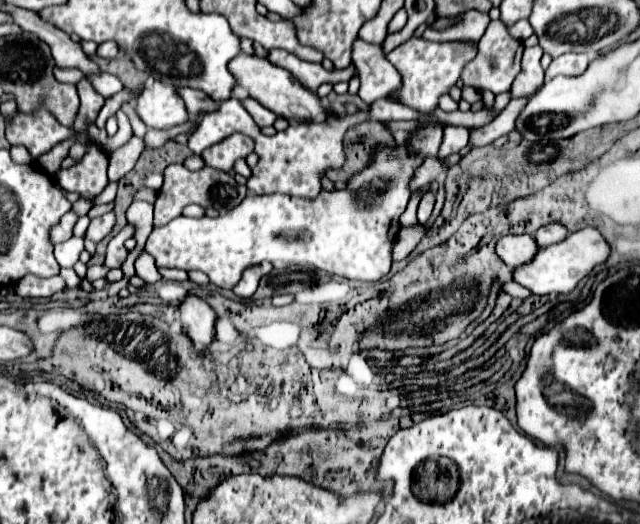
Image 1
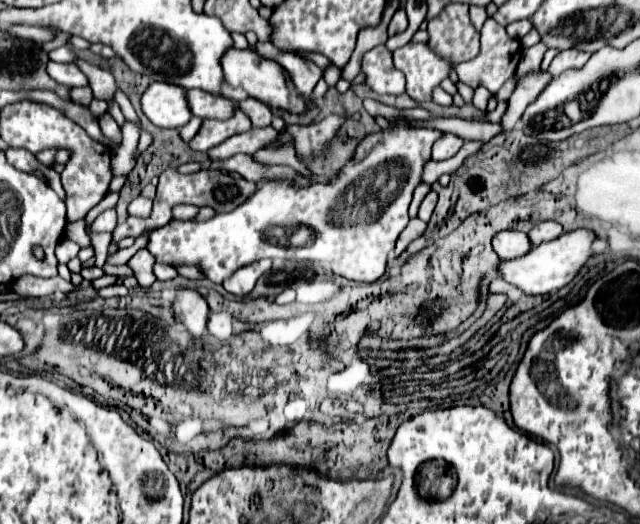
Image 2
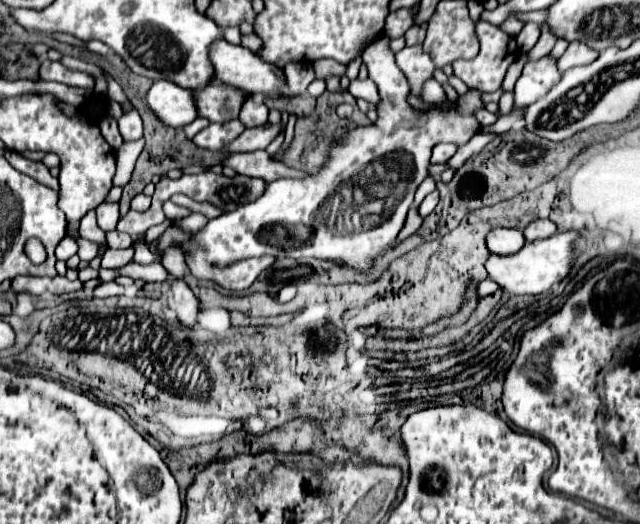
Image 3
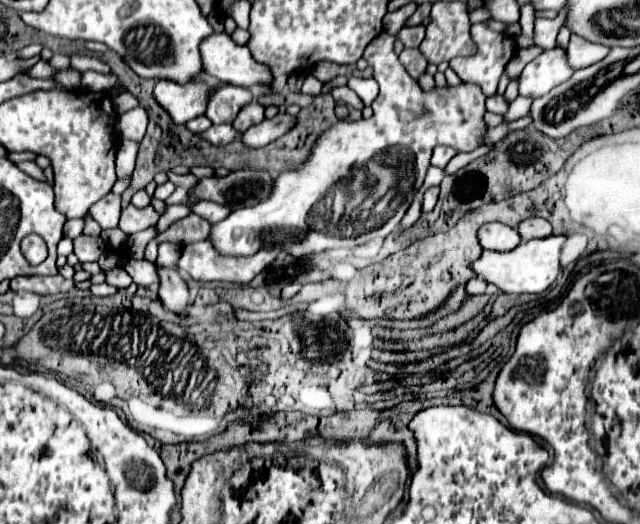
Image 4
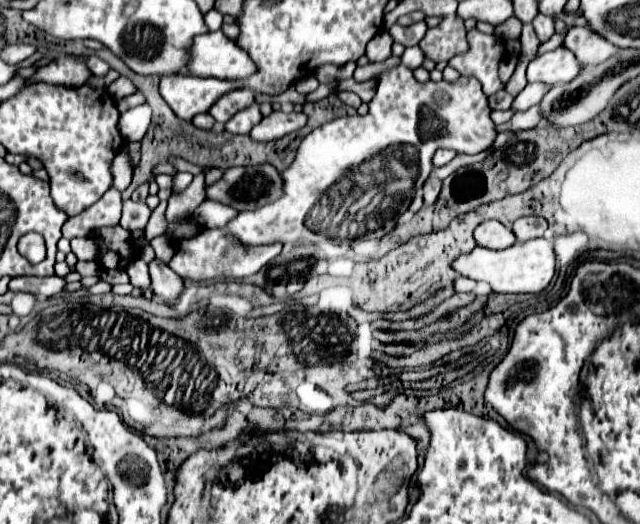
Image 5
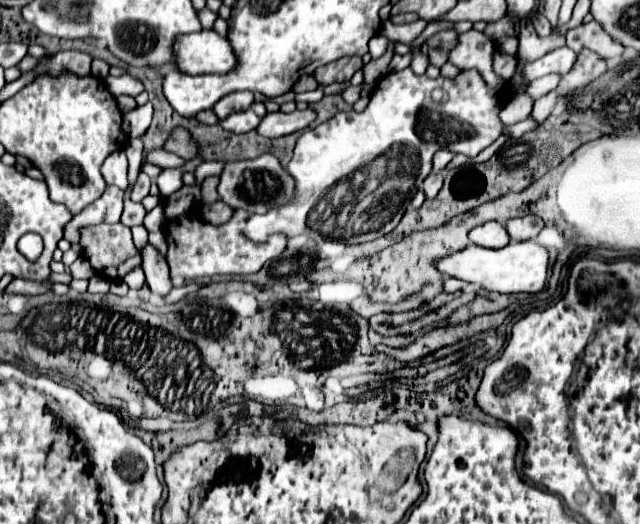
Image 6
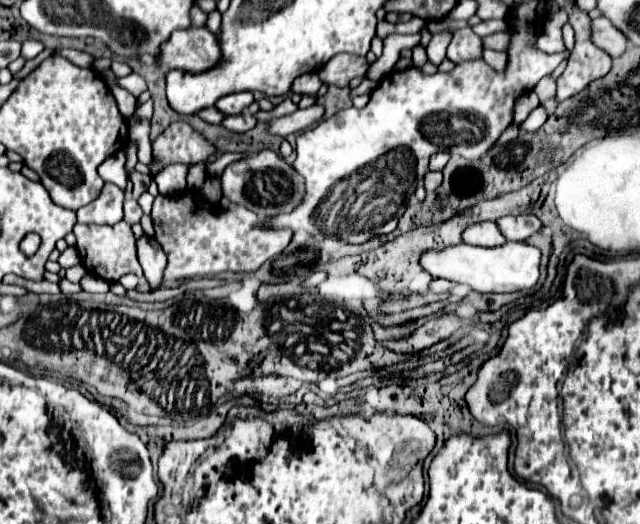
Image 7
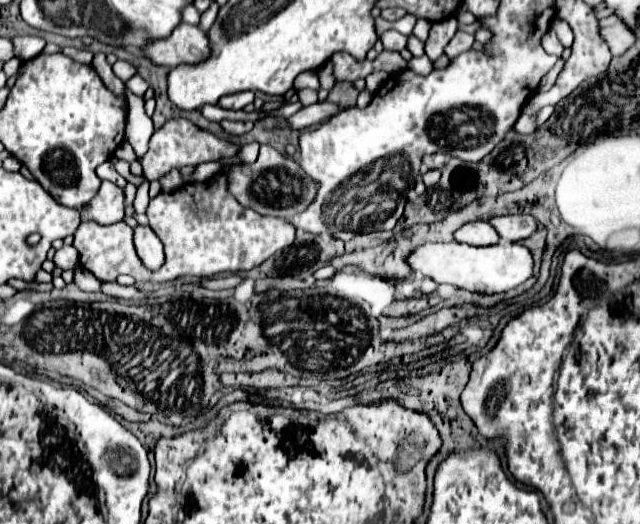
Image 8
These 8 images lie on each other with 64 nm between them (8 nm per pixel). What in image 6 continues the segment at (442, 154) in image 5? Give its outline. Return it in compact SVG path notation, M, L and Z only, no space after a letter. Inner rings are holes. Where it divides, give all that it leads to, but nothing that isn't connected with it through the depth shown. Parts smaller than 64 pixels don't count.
M442 148L442 150L438 150L438 152L436 152L433 157L432 172L434 173L441 172L452 160L453 157L454 154L449 150L444 150L444 148Z

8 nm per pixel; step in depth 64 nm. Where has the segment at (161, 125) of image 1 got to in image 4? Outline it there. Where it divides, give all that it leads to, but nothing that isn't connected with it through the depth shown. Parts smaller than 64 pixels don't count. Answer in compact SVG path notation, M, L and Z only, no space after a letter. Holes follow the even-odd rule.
M158 80L154 88L154 98L162 104L164 110L168 110L176 124L186 124L206 112L206 104L214 90L214 86L208 86L202 80L192 80L186 84Z

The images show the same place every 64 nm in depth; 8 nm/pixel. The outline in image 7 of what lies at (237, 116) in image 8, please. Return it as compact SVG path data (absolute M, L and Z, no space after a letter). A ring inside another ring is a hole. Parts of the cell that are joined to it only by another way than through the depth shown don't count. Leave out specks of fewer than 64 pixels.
M214 106L200 110L198 116L200 116L202 120L206 120L206 122L212 122L212 124L220 124L220 122L224 120L224 114L222 114L218 108L214 108Z

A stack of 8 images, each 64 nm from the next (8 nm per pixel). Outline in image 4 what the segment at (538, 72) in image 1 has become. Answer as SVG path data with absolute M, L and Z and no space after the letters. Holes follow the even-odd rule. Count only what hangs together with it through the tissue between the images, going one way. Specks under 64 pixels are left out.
M563 7L554 20L536 18L536 22L534 22L534 42L536 42L536 46L540 46L544 50L550 50L550 48L556 46L556 34L558 34L560 26L564 24L566 14L567 7Z

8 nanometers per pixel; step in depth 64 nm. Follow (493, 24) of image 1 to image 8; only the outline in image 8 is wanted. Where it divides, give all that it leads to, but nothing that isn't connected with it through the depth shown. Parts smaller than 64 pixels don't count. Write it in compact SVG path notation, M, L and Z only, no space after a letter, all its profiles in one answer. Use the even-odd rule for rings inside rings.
M456 32L454 38L448 42L448 46L444 48L444 54L448 58L456 58L460 52L466 52L470 50L474 44L474 36L472 34L466 34L466 32Z

